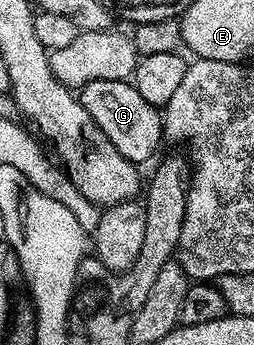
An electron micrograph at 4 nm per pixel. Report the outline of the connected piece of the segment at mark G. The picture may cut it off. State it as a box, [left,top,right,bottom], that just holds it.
[77,80,165,163]

